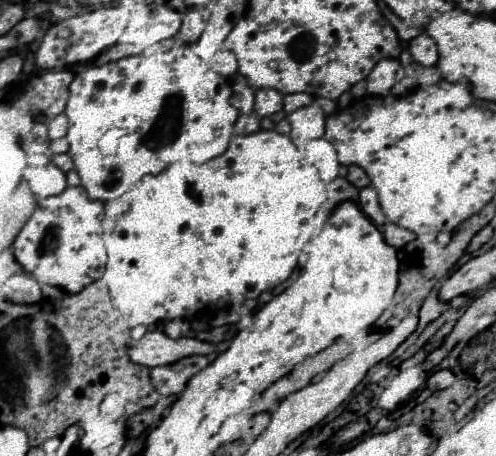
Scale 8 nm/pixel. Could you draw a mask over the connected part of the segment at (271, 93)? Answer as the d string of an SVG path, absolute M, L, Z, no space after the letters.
M261 88L255 92L255 116L265 118L283 110L283 94L273 88Z

